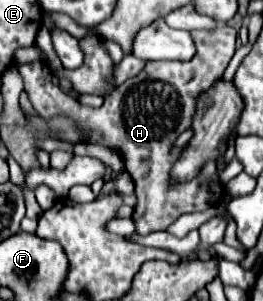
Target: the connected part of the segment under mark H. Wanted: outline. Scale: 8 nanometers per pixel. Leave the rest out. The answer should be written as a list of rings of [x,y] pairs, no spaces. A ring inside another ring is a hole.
[[[221,23],[213,31],[193,31],[191,37],[197,45],[197,53],[191,61],[149,61],[137,77],[127,79],[109,97],[105,97],[101,107],[89,107],[79,103],[77,97],[65,95],[59,85],[51,83],[51,69],[41,61],[31,61],[19,67],[25,81],[25,93],[43,119],[53,117],[55,113],[65,113],[81,125],[91,143],[101,143],[127,159],[127,173],[135,183],[137,195],[137,205],[131,219],[139,235],[167,229],[185,213],[205,211],[223,195],[223,187],[215,175],[215,161],[209,161],[201,175],[191,183],[171,185],[169,181],[169,171],[177,159],[177,155],[171,153],[171,145],[179,133],[189,129],[197,95],[209,89],[213,81],[221,79],[223,71],[227,69],[235,53],[237,31],[227,23]],[[203,177],[213,177],[213,185],[203,187]]]

